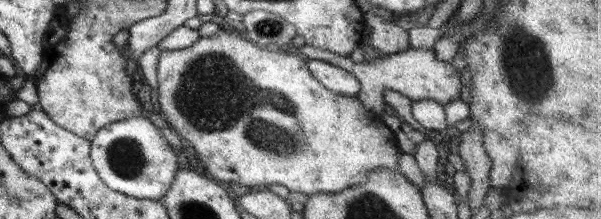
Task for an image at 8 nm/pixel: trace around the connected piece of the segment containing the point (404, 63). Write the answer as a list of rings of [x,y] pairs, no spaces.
[[[304,44],[298,48],[300,54],[312,60],[321,60],[325,63],[337,66],[350,73],[359,82],[359,91],[356,99],[364,108],[375,113],[383,111],[383,90],[399,92],[412,103],[420,100],[432,100],[442,106],[452,102],[460,96],[460,75],[449,62],[438,60],[433,51],[424,49],[406,49],[397,53],[390,53],[384,57],[354,63],[349,57],[343,57],[324,49]]]

